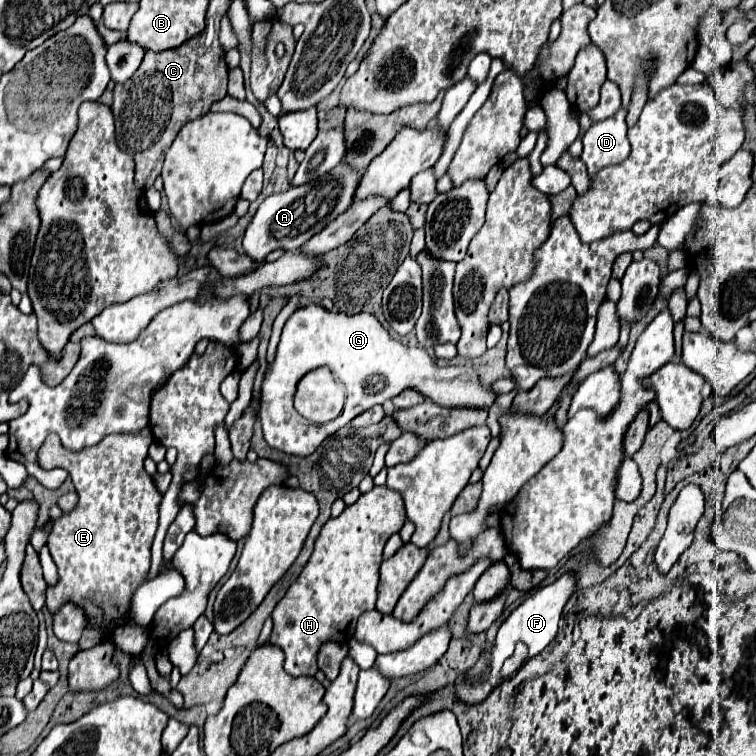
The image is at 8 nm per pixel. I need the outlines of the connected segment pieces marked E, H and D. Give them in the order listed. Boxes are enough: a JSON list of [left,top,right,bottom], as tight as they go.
[[39,432,161,642],[269,486,403,676],[581,108,631,178]]

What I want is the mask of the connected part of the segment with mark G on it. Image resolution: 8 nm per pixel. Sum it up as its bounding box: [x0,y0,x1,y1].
[259,302,495,456]

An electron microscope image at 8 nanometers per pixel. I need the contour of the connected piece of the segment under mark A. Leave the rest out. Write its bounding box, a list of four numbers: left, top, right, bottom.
[243,164,359,262]

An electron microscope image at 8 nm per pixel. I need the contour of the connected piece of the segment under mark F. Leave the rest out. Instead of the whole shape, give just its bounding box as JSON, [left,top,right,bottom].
[455,570,577,704]

